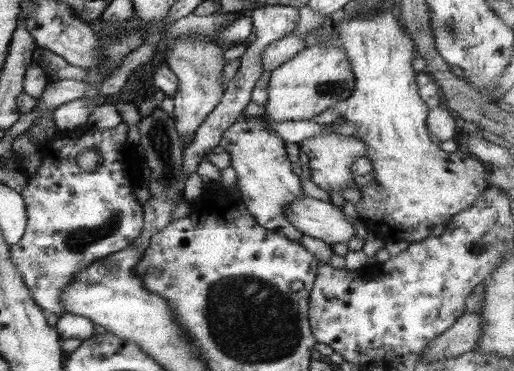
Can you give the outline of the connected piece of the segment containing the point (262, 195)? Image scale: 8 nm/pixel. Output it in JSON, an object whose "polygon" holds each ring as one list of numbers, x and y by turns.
{"polygon":[[243,112,233,125,224,131,219,142,231,158,231,166,237,173,238,189,250,215,265,229,285,235,302,244,302,233,283,217,284,208,294,198,304,196,300,176,292,171,285,149,285,142,265,121,264,115,248,115]]}

